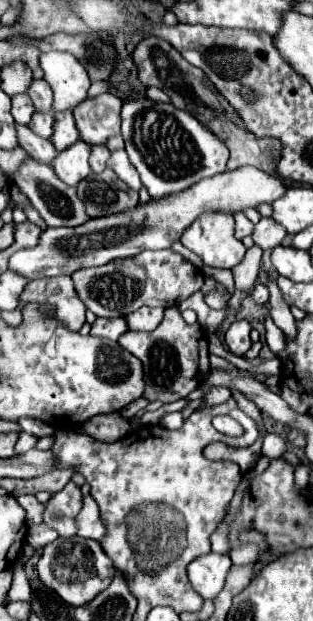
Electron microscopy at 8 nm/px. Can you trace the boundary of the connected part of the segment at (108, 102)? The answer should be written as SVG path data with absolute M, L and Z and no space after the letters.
M111 93L81 101L73 109L81 139L89 145L107 145L109 137L119 133L121 105L123 101Z

